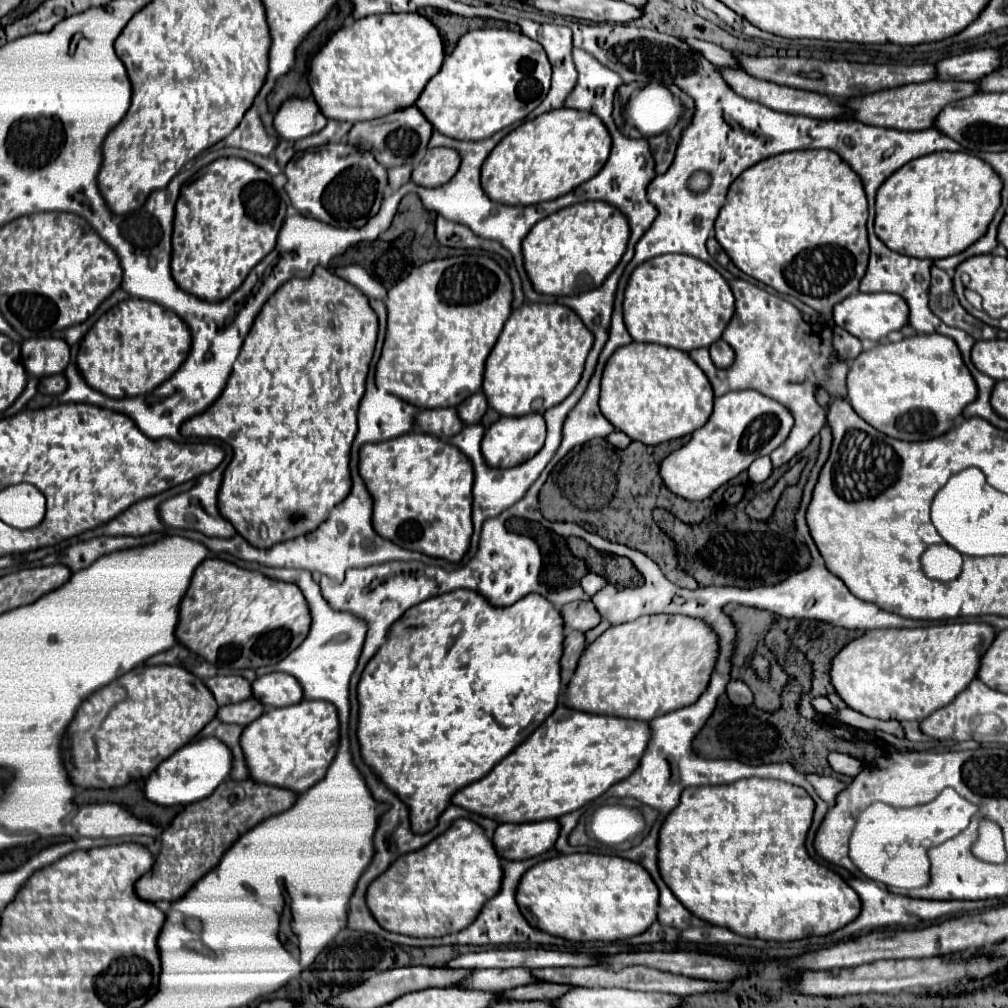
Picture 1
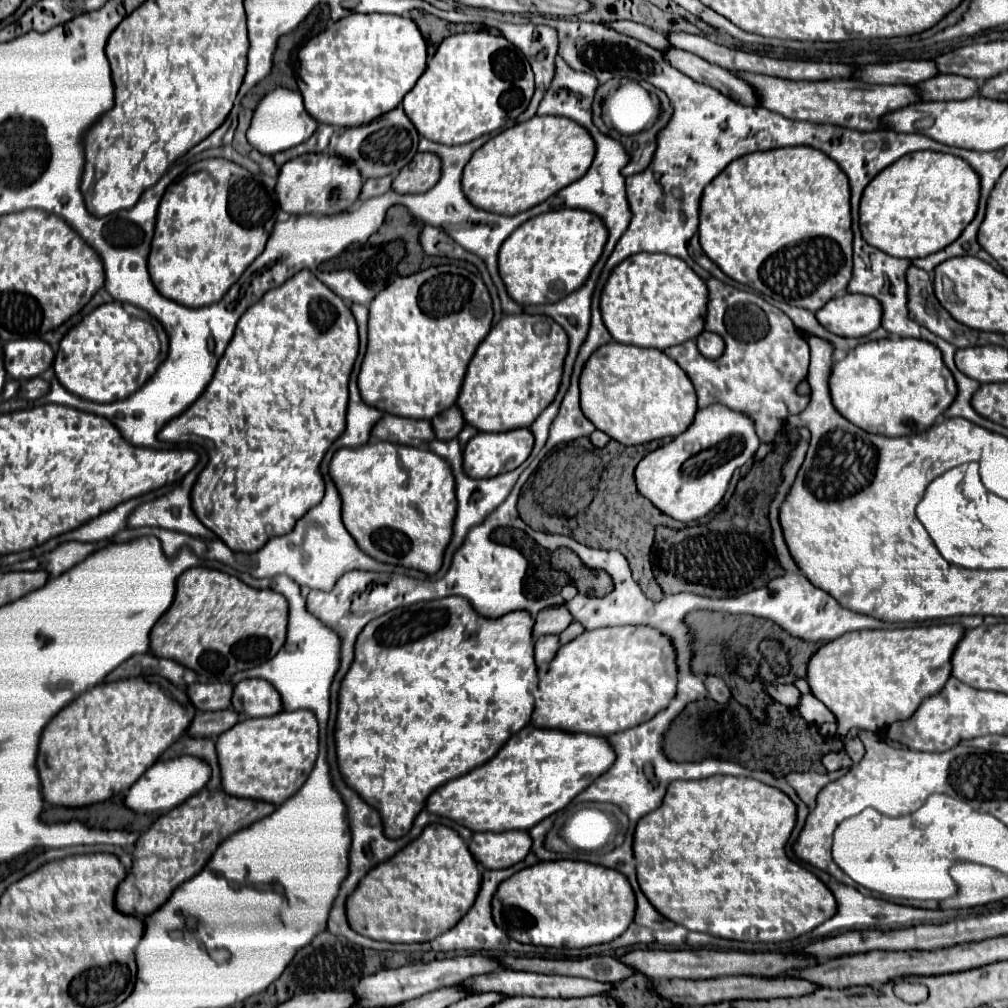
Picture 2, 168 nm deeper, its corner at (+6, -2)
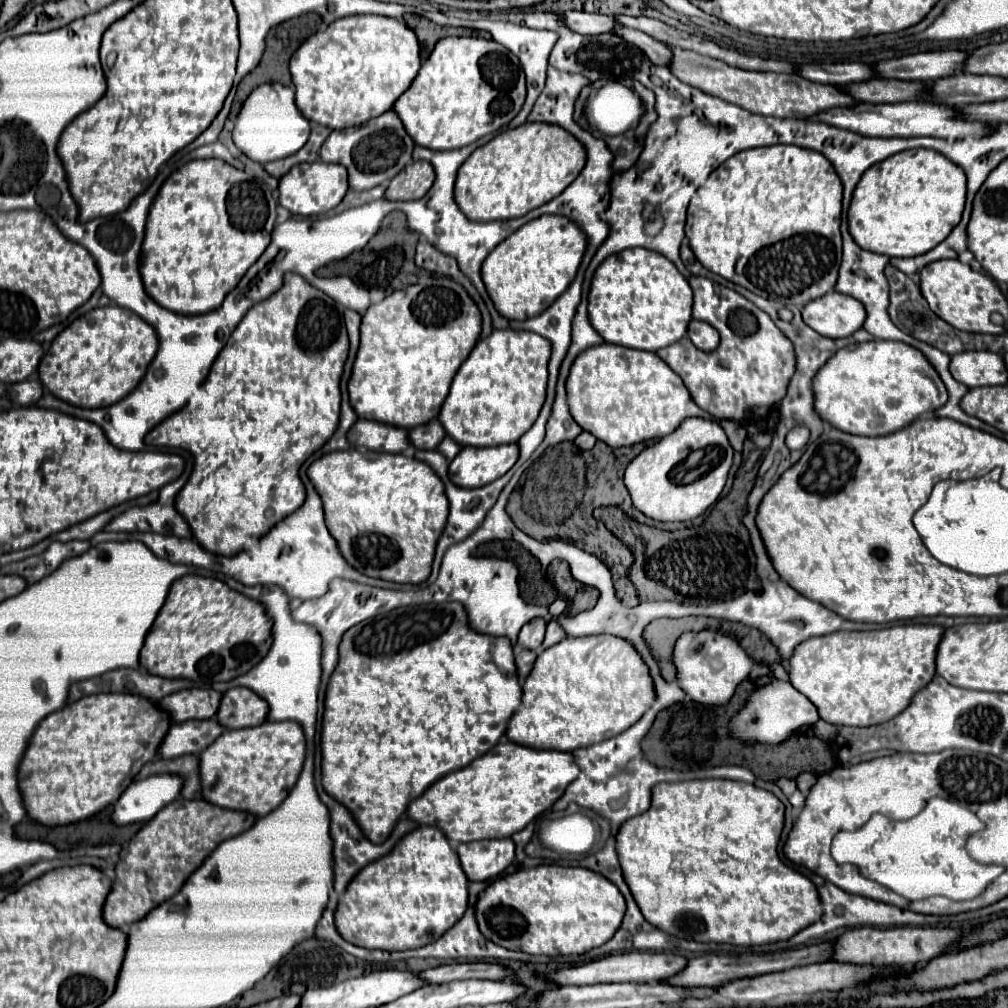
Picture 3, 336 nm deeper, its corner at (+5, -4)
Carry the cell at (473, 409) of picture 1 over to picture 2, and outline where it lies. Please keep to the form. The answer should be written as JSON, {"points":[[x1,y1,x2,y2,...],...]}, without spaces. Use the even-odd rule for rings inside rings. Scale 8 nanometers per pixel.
{"points":[[456,405,432,419,432,427,434,427,438,439,454,439,454,437,458,437,458,433,462,431,464,425,466,425,466,421,462,417,460,407,456,407]]}

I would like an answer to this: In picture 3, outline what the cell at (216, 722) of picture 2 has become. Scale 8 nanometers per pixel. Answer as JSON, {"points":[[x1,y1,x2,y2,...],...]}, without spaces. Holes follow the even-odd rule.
{"points":[[205,719,201,723,175,723,163,737,157,757,175,759,181,755,199,755,221,735,221,731,223,729,215,719]]}

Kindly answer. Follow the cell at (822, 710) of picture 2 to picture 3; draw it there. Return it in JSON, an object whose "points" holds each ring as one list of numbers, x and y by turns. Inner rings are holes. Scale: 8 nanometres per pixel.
{"points":[[773,679,767,685,757,685,755,691,747,697,745,705,733,715,729,721,729,735,741,743,767,743,767,745,779,745,791,737,801,727,811,727,819,721,817,709,805,695,797,693,789,681]]}

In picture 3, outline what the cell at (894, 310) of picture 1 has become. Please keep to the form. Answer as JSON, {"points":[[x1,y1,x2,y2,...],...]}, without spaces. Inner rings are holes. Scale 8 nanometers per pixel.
{"points":[[825,293,801,309,803,321,823,337,837,339,863,327,865,307,843,293]]}

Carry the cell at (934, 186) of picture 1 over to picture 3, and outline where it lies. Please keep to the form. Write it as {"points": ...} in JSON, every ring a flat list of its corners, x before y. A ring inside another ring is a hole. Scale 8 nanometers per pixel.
{"points":[[909,149,871,165,859,179,847,213,853,241,887,257,915,257,933,249,961,221,965,173,933,149]]}

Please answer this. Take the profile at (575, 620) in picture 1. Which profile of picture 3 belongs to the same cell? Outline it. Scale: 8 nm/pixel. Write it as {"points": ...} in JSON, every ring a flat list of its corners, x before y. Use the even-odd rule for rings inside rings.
{"points":[[533,619,533,621,525,623,523,629,519,631,519,645,529,651,539,651,541,643,543,643,545,627,547,627,545,619]]}

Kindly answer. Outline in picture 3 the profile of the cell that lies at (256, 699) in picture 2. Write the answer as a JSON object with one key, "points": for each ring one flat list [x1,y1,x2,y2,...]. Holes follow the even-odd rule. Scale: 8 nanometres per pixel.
{"points":[[233,687,223,693,217,709,217,721,225,729,245,729,265,723,269,713,267,703,251,689]]}

